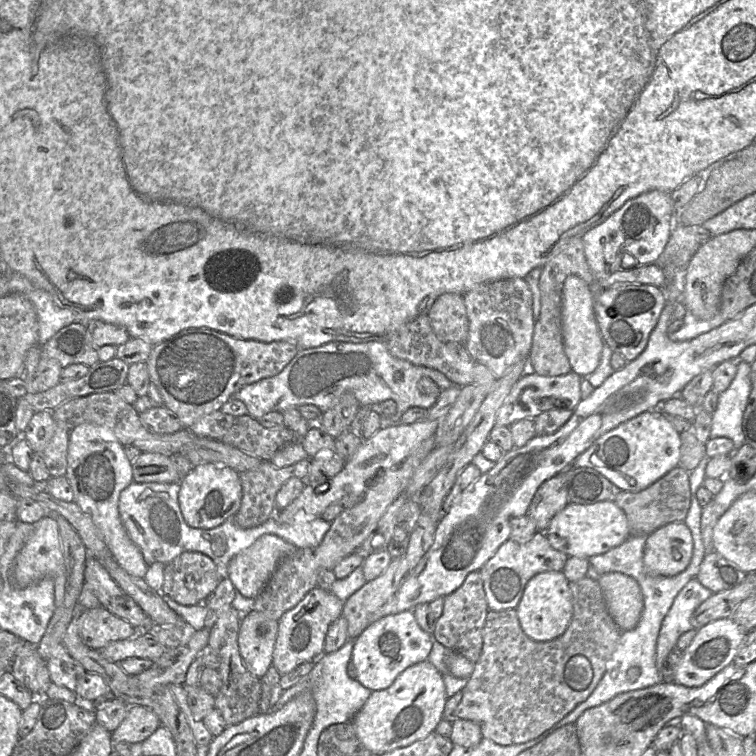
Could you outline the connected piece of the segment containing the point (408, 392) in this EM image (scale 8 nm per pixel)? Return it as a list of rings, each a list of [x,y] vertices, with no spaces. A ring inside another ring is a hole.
[[[378,340],[362,342],[329,342],[319,347],[300,349],[287,366],[276,376],[262,379],[253,384],[247,385],[234,394],[232,398],[242,401],[248,410],[248,414],[259,420],[268,412],[283,413],[290,408],[298,408],[301,405],[312,404],[317,406],[323,413],[331,409],[344,393],[352,393],[363,407],[370,408],[381,416],[381,428],[399,423],[402,415],[411,407],[429,409],[437,401],[436,396],[423,394],[418,389],[418,381],[428,377],[432,379],[441,390],[448,389],[454,384],[442,372],[411,362],[399,359],[391,355],[386,344]],[[401,372],[401,381],[395,381],[394,374]],[[385,400],[393,400],[397,404],[397,411],[394,416],[384,416],[380,404]]]

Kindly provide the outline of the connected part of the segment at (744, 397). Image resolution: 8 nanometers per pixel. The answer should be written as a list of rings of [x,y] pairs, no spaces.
[[[737,360],[737,373],[734,379],[728,389],[718,395],[717,407],[712,414],[710,438],[729,438],[734,443],[735,449],[739,449],[745,444],[742,420],[751,389],[751,365],[741,360]]]

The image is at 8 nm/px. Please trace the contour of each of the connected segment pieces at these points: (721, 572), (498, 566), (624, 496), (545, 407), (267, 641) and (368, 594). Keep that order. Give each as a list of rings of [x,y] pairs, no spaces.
[[[712,550],[706,553],[696,578],[704,587],[718,593],[739,585],[746,574],[735,563]]]
[[[537,531],[533,538],[524,544],[508,539],[479,570],[489,610],[515,609],[526,584],[533,576],[546,571],[562,571],[567,559],[565,553],[551,546],[545,532]]]
[[[678,465],[649,487],[639,492],[620,491],[614,503],[626,515],[630,535],[649,536],[673,522],[683,522],[690,508],[689,472]]]
[[[528,369],[511,388],[497,412],[495,424],[509,427],[522,419],[534,420],[535,417],[546,411],[555,409],[573,411],[582,400],[580,393],[581,380],[582,377],[572,370],[561,376],[543,376]]]
[[[250,611],[240,622],[238,646],[247,670],[261,679],[272,665],[278,621]]]
[[[403,556],[392,558],[385,571],[366,583],[343,602],[342,616],[348,624],[348,640],[355,640],[374,622],[375,612],[398,590],[408,573]]]

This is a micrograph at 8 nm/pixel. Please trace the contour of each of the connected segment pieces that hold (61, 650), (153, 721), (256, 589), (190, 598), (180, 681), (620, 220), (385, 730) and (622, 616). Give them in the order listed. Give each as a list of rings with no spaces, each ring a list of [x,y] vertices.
[[[63,643],[46,659],[51,682],[75,691],[78,679],[86,672],[67,651]]]
[[[132,705],[119,726],[111,732],[113,743],[142,743],[161,725],[158,716],[148,707]]]
[[[264,535],[231,559],[227,577],[242,596],[255,599],[280,561],[297,550],[280,537]]]
[[[183,552],[164,566],[161,593],[184,606],[202,604],[221,578],[215,563],[205,554]]]
[[[210,628],[194,631],[187,642],[167,649],[145,671],[136,675],[144,687],[184,685],[187,670],[193,660],[208,646]]]
[[[652,190],[627,200],[604,222],[586,231],[584,253],[595,279],[647,264],[653,264],[664,251],[674,229],[671,193]]]
[[[426,659],[407,667],[388,688],[372,691],[352,723],[364,747],[381,755],[408,746],[434,731],[443,718],[447,698],[440,672]]]
[[[608,572],[598,578],[606,607],[621,631],[634,629],[643,611],[643,595],[639,583],[620,572]]]

